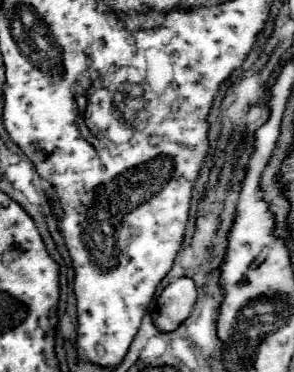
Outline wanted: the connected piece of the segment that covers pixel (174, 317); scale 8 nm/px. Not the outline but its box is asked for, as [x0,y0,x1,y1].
[153,277,197,333]

